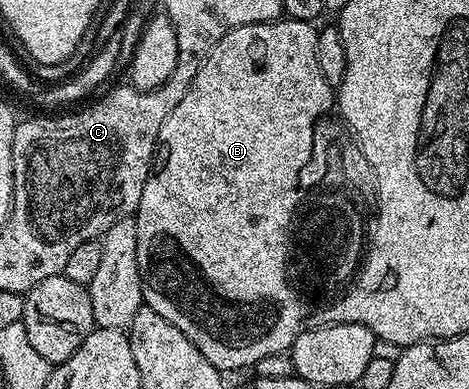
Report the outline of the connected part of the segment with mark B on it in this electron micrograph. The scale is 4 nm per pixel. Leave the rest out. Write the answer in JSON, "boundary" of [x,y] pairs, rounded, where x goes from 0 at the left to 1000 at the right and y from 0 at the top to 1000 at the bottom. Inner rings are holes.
{"boundary":[[[601,44],[580,59],[537,59],[535,64],[518,64],[510,75],[493,75],[493,85],[484,85],[484,95],[475,95],[475,105],[467,105],[467,116],[458,116],[458,126],[450,126],[450,136],[433,157],[433,167],[424,177],[424,188],[416,188],[416,198],[407,208],[407,219],[399,229],[399,239],[390,239],[390,260],[382,260],[382,270],[373,270],[373,280],[365,280],[365,301],[356,301],[356,311],[348,311],[348,321],[339,332],[339,352],[335,355],[335,386],[330,406],[313,455],[313,476],[305,476],[305,506],[296,506],[296,527],[288,545],[292,568],[292,607],[296,609],[296,640],[292,658],[296,661],[296,692],[301,694],[301,740],[305,743],[305,763],[309,766],[307,787],[322,792],[330,805],[339,805],[339,815],[348,815],[356,825],[365,825],[365,835],[373,835],[373,846],[382,846],[382,856],[390,856],[390,866],[399,866],[399,877],[407,877],[407,887],[416,887],[416,897],[424,897],[424,907],[433,907],[433,918],[441,918],[441,928],[450,928],[450,938],[458,938],[465,954],[486,959],[486,954],[514,954],[520,943],[531,949],[546,946],[548,933],[561,918],[569,918],[578,907],[595,907],[597,902],[614,905],[623,895],[629,866],[646,841],[633,833],[633,787],[620,774],[612,748],[603,743],[603,722],[597,717],[597,694],[588,674],[588,648],[584,645],[586,625],[599,620],[597,594],[612,589],[616,576],[616,532],[625,535],[625,496],[631,486],[633,463],[638,460],[640,437],[657,419],[657,409],[665,393],[665,347],[672,342],[672,321],[678,308],[695,293],[693,285],[714,265],[714,234],[706,216],[689,198],[689,188],[680,177],[680,157],[676,154],[676,85],[678,72],[667,59],[655,54],[638,54],[635,49],[618,49]]]}

